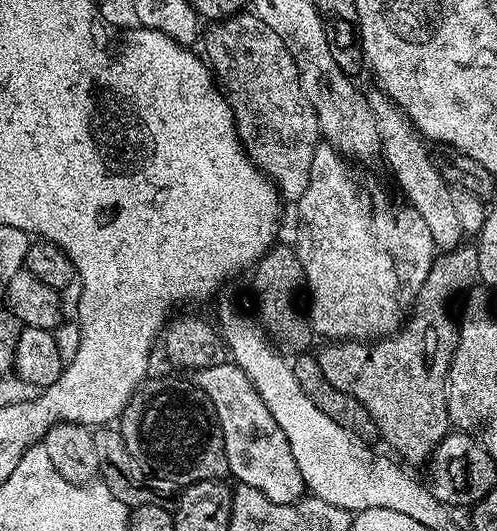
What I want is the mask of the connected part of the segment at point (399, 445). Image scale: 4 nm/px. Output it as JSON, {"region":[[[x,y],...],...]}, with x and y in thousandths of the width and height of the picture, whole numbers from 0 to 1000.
{"region":[[[926,458],[922,467],[877,480],[863,520],[801,625],[744,644],[704,637],[658,644],[638,663],[646,704],[662,727],[678,727],[678,734],[694,734],[694,742],[724,753],[751,787],[757,815],[771,819],[773,832],[805,868],[849,876],[899,821],[899,699],[920,646],[920,603],[907,597],[899,571],[915,556],[938,552],[962,527],[954,458]]]}

